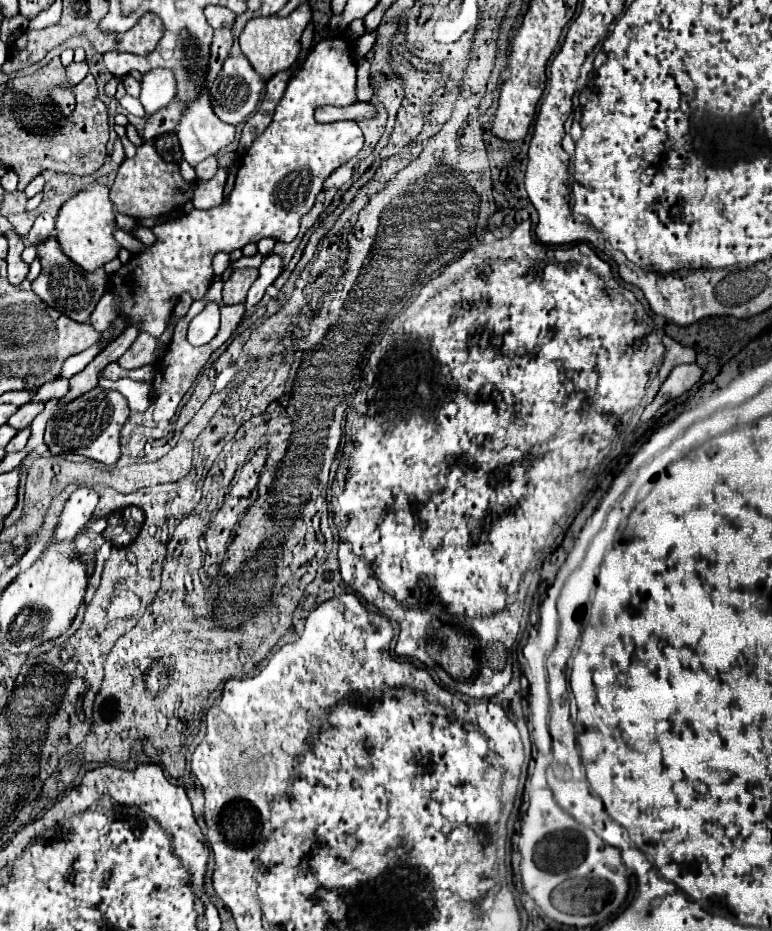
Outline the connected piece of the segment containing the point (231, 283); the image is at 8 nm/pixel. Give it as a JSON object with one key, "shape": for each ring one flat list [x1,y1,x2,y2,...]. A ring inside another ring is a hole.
{"shape":[[256,268,234,270,232,276,224,282,224,290,222,290,224,304,240,304,246,298,248,288,256,280,256,276,258,276,258,270]]}

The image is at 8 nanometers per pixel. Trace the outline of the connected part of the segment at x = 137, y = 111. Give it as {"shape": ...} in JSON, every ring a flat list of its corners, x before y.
{"shape":[[124,96,124,98,120,100,120,106,122,106,128,114,132,114,132,116,138,116,138,118,144,118,144,116,146,116,146,110,144,110,144,106,140,104,138,98]]}

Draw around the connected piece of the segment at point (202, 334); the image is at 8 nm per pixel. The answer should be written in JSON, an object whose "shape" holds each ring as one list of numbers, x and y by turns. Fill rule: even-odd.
{"shape":[[208,302,205,308,188,326,188,342,202,346,216,336,220,325,220,310,215,302]]}

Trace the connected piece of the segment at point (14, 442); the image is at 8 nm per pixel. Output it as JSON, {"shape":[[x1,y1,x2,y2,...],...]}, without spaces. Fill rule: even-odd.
{"shape":[[24,428,24,432,18,432,10,442,8,442,8,446,6,446,6,452,8,454,12,454,12,452,18,452,18,450,22,450,24,446,26,446,26,442,28,442,28,438,30,438,30,428]]}

